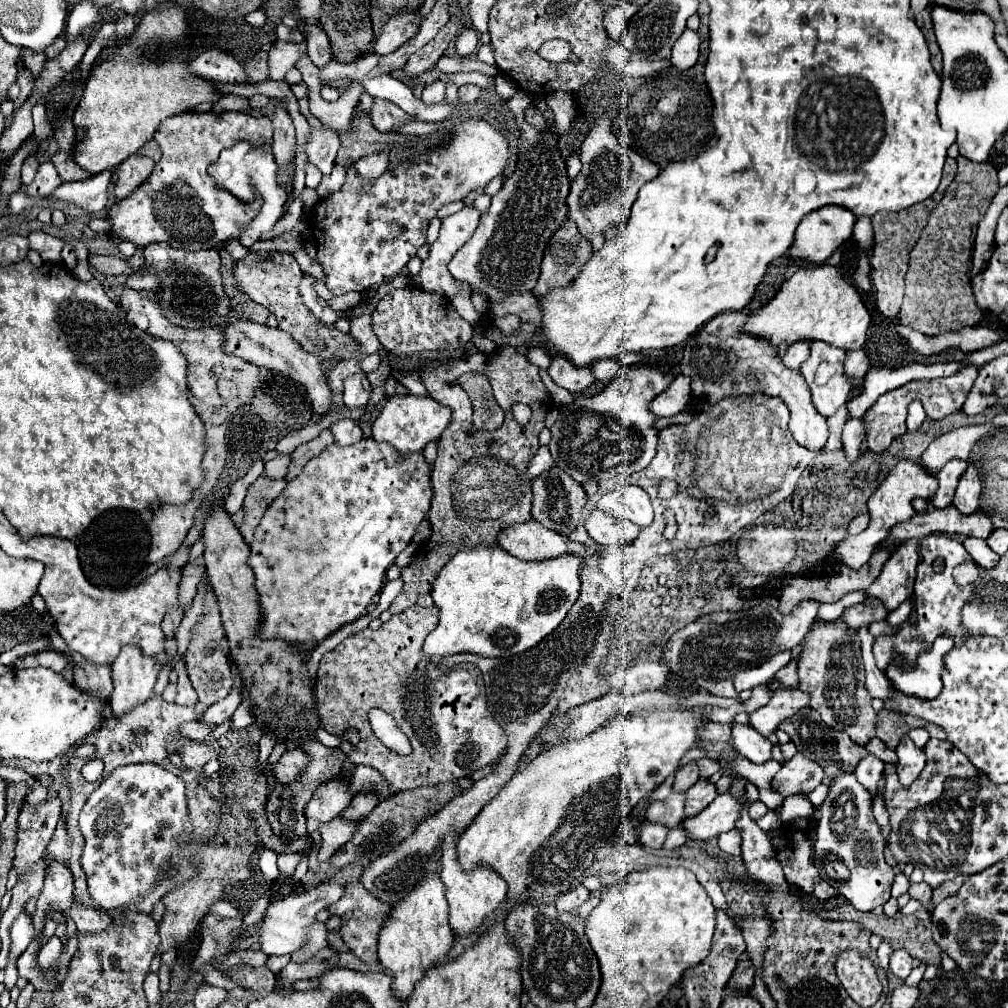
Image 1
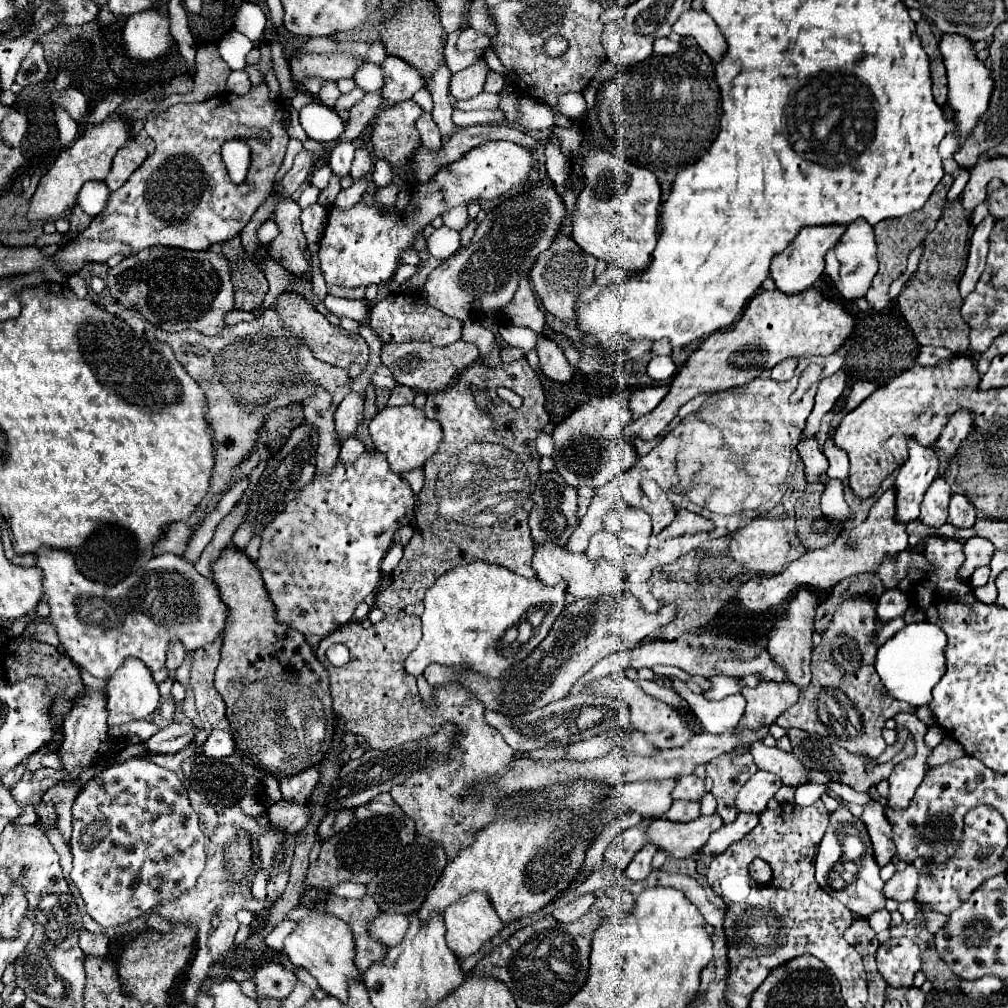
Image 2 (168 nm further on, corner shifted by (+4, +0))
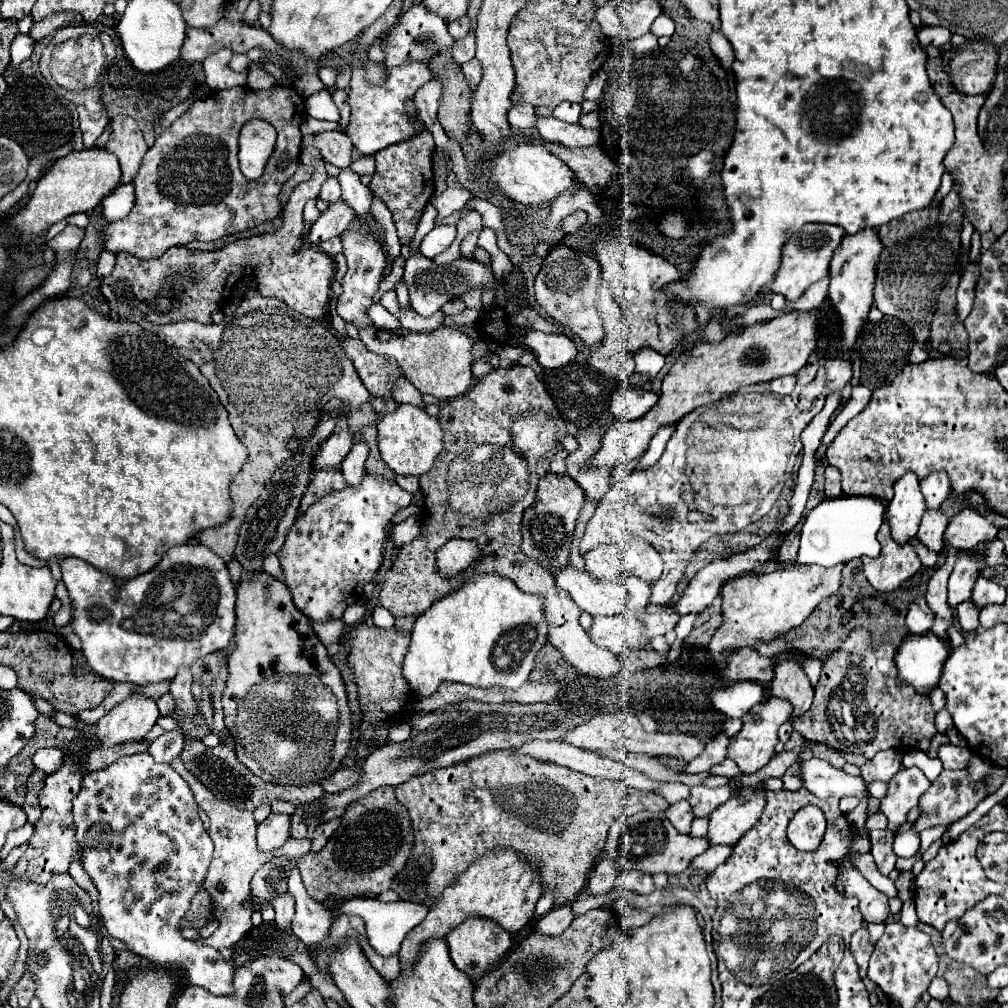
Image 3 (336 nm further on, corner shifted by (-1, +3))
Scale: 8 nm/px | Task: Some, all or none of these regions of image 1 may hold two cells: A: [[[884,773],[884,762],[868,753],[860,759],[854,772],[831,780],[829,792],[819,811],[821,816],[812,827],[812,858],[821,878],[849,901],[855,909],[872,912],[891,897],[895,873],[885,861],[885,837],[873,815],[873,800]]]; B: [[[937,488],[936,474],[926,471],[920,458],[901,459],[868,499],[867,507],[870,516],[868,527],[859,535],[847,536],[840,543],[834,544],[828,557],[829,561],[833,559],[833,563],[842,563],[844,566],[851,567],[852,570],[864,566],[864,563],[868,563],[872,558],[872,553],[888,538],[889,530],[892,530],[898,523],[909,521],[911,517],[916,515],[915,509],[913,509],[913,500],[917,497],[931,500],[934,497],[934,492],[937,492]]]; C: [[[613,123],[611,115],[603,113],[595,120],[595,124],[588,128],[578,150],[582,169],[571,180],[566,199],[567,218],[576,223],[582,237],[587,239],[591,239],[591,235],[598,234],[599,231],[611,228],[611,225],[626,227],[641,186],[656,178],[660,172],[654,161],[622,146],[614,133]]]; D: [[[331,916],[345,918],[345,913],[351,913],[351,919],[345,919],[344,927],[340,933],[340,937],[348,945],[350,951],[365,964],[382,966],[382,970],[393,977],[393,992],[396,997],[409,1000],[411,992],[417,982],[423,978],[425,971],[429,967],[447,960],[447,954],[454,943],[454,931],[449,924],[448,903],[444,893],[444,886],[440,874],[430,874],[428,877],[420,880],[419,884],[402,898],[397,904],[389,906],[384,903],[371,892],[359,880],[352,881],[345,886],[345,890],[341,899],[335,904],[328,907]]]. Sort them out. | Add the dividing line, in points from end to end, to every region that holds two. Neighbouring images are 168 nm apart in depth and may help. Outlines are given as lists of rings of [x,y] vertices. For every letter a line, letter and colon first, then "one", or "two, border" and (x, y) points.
A: two, border (854, 772), (853, 774), (857, 780), (875, 795)
B: one
C: one
D: two, border (391, 906), (384, 916), (377, 934), (378, 963)

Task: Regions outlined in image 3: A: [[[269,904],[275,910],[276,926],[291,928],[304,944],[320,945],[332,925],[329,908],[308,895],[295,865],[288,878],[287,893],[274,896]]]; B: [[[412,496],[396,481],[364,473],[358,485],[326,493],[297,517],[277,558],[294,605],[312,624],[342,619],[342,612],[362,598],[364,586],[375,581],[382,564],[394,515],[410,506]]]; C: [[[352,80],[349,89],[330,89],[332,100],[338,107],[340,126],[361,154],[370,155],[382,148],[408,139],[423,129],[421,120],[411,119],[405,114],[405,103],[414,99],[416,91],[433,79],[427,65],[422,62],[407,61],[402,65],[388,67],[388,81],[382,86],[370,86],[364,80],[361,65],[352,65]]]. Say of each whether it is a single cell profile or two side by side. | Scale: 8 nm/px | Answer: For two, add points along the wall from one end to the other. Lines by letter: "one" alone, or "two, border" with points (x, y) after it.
A: two, border (287, 893), (294, 898), (294, 913), (289, 927)
B: one
C: two, border (348, 89), (346, 91), (346, 99), (350, 112), (347, 126), (344, 128)

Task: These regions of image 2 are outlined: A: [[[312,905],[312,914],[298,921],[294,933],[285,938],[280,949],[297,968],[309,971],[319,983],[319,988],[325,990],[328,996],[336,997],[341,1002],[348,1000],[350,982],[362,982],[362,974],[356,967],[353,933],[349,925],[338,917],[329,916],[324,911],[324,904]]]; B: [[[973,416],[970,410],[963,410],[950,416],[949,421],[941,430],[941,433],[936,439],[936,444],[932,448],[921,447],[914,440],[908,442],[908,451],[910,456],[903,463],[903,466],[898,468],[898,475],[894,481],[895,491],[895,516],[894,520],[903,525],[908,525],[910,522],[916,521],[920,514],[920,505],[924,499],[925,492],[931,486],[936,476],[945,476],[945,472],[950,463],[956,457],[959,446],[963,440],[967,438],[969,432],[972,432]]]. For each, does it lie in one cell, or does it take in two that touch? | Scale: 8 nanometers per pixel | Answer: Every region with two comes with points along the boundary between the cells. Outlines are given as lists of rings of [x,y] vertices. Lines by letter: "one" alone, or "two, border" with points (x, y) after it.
A: one
B: two, border (933, 447), (938, 464), (937, 475)

